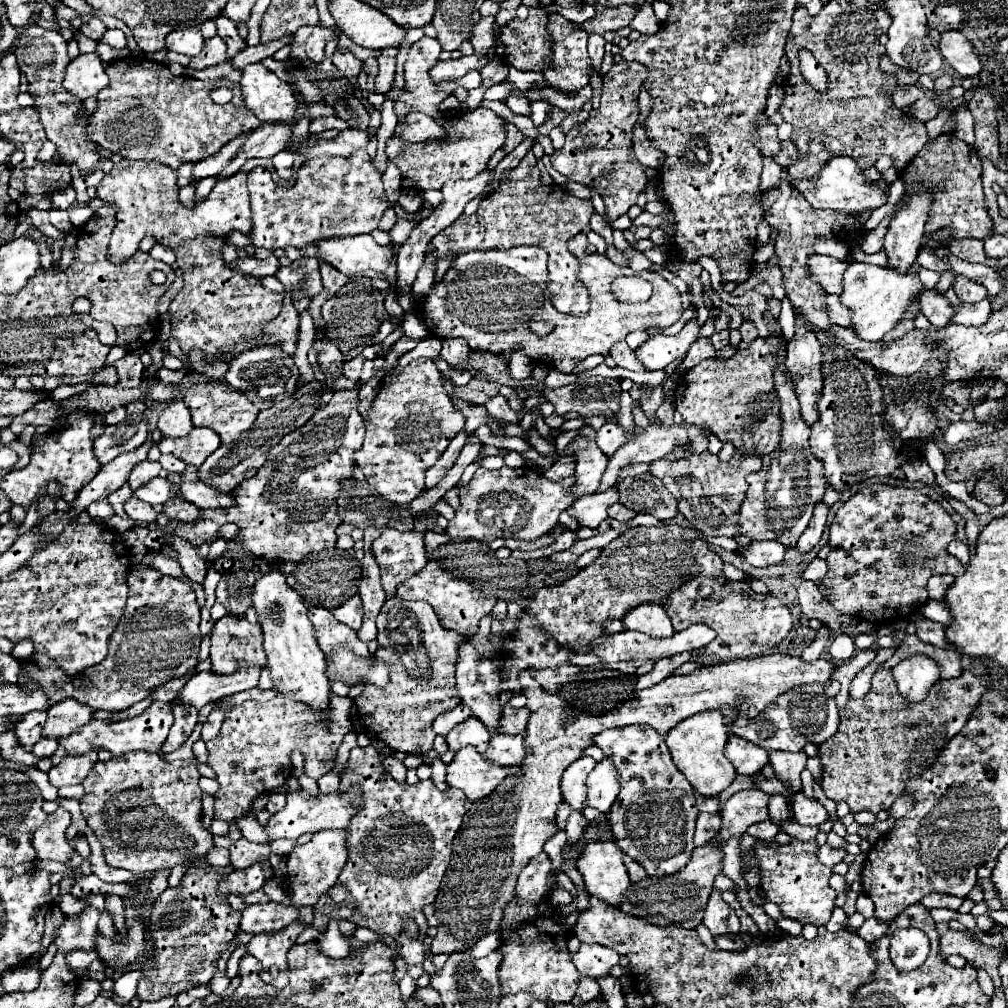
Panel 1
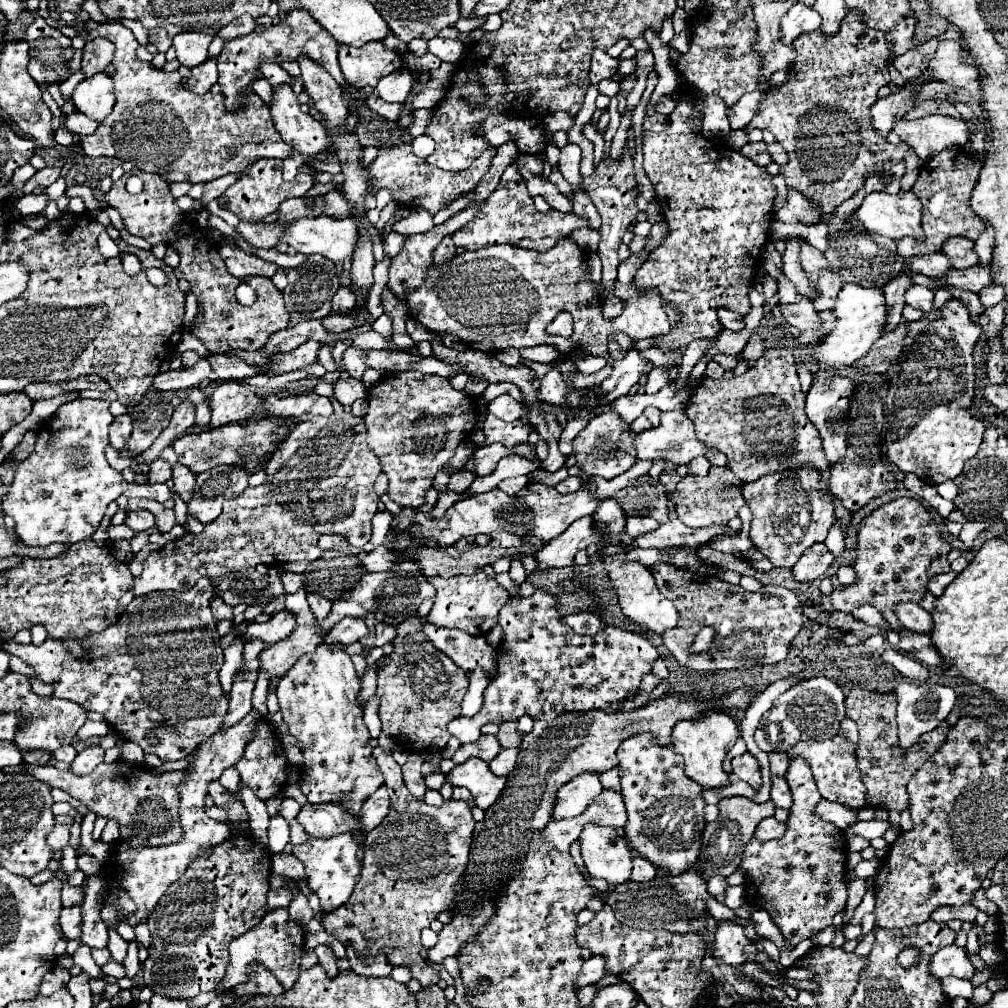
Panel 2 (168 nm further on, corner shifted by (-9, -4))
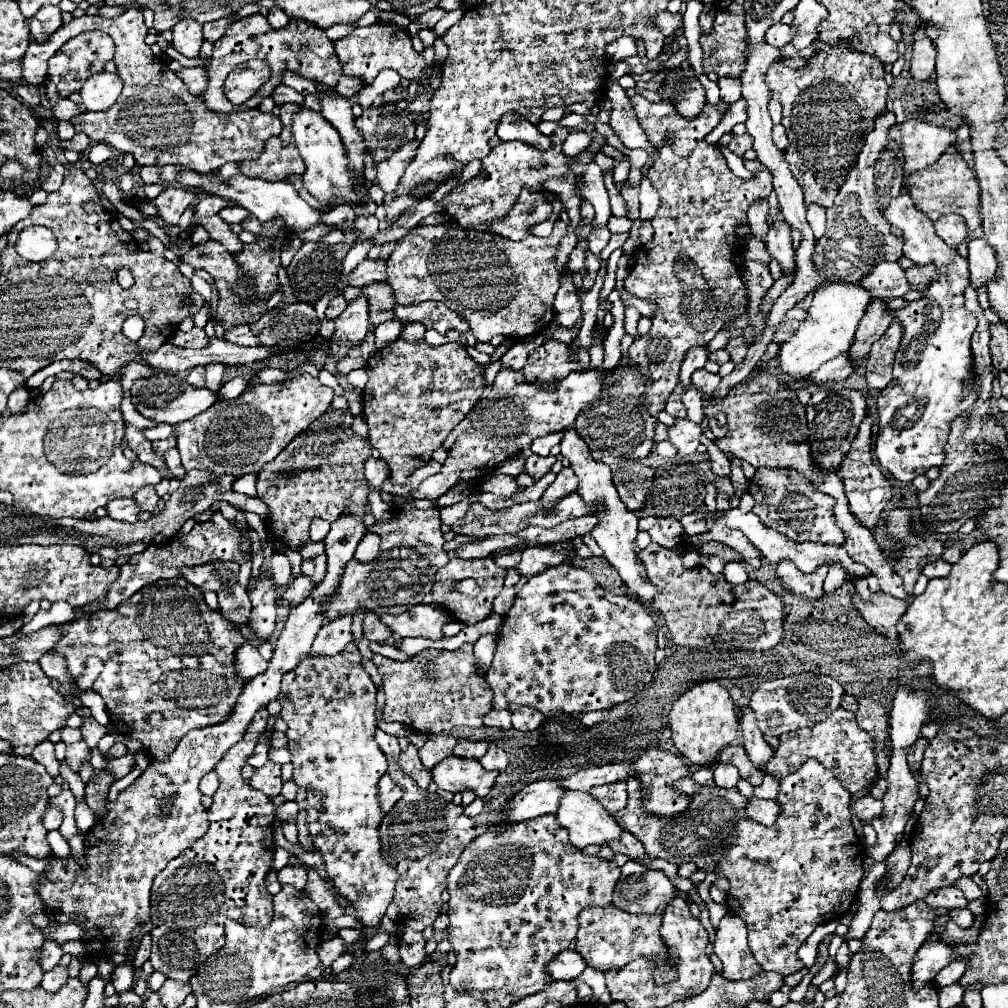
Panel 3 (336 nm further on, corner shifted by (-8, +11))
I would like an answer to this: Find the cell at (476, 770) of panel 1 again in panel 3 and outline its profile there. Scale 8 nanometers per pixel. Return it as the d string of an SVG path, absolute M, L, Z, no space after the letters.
M449 756L431 770L431 776L433 776L433 782L441 790L447 790L453 794L471 790L479 798L483 798L489 794L499 772L485 772L479 760L465 760L465 758Z

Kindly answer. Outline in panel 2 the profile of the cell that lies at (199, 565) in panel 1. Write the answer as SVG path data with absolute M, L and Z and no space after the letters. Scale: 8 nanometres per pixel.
M216 595L212 597L212 615L220 621L220 619L228 619L228 621L232 621L234 619L234 615L232 615L232 607L230 605L226 605L222 599L218 599Z

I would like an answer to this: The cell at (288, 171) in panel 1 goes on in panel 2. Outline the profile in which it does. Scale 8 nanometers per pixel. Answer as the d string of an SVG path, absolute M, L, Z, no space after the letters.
M292 155L292 159L286 159L284 161L284 179L286 181L292 181L296 175L298 175L298 169L304 165L304 159L302 155Z

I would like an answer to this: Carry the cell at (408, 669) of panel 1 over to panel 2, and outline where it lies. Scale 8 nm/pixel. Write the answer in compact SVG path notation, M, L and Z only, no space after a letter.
M414 613L396 625L394 653L380 659L376 689L376 697L380 699L378 717L382 731L396 739L402 749L438 753L450 739L446 723L460 717L460 701L468 689L468 677L448 655L442 655L442 651L428 643L426 635L422 635L422 623L422 617Z

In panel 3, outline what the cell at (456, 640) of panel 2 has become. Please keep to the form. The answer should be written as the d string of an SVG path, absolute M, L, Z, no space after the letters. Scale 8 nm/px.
M413 606L411 610L399 614L399 616L381 616L381 622L391 628L393 634L399 634L401 638L431 638L439 640L441 638L441 628L449 622L451 618L445 616L443 612L435 610L433 606Z

